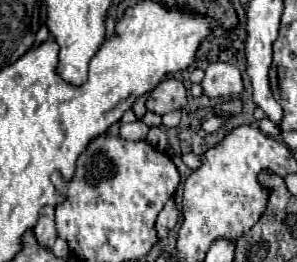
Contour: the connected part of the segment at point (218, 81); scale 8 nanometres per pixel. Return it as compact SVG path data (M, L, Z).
M212 63L202 79L202 91L208 97L228 97L242 93L242 77L238 67L230 63Z

